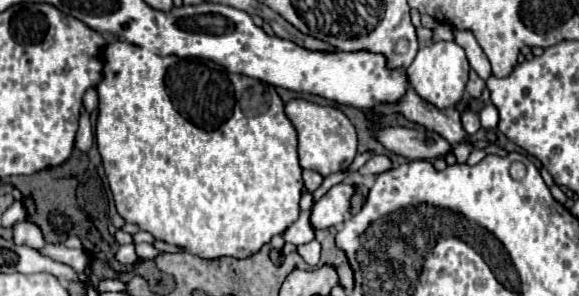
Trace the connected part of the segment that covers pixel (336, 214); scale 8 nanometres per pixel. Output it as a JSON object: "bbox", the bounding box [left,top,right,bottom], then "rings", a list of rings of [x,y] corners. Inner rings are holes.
{"bbox":[311,182,355,230],"rings":[[[341,182],[333,186],[323,198],[319,198],[311,208],[311,226],[315,230],[327,230],[339,226],[343,216],[349,212],[349,198],[353,196],[355,188],[349,182]]]}

